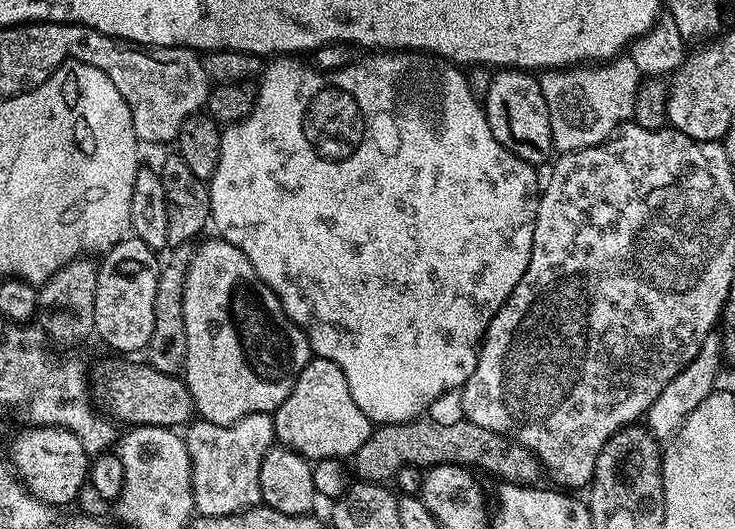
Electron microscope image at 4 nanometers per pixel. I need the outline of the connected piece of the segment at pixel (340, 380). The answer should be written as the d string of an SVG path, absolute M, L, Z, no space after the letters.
M316 356L298 374L294 390L278 406L272 416L276 440L309 462L322 459L352 458L359 447L370 438L374 425L358 410L358 402L346 386L346 374L334 362Z

